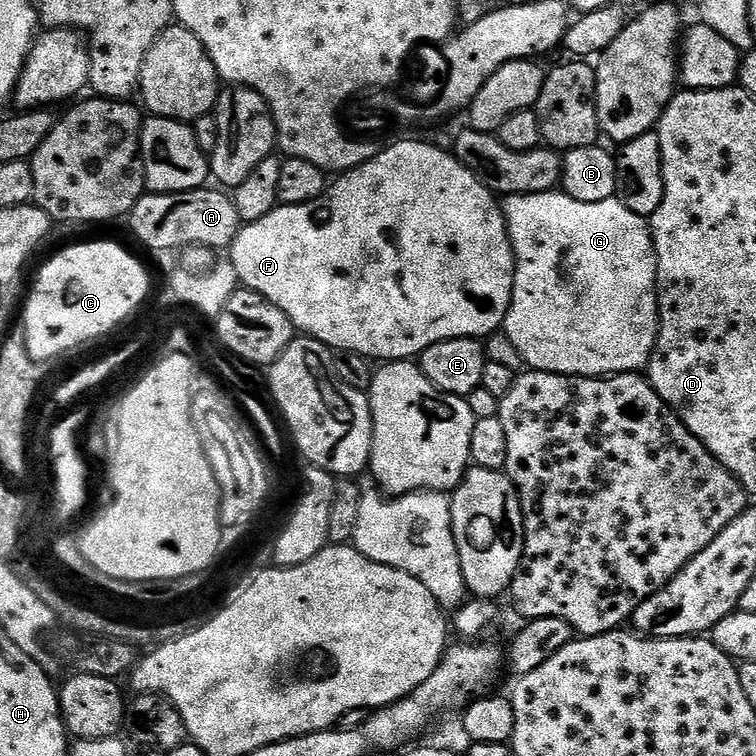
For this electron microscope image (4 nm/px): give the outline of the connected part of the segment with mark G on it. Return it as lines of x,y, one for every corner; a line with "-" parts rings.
562,190
538,194
505,195
502,200
508,233
516,255
514,290
502,332
514,344
514,349
529,369
537,372
557,372
563,376
617,376
619,372
640,372
647,369
648,360
656,345
656,333
660,331
660,305
656,291
656,248
652,245
652,230
645,217
634,214
618,198
606,202
578,202

